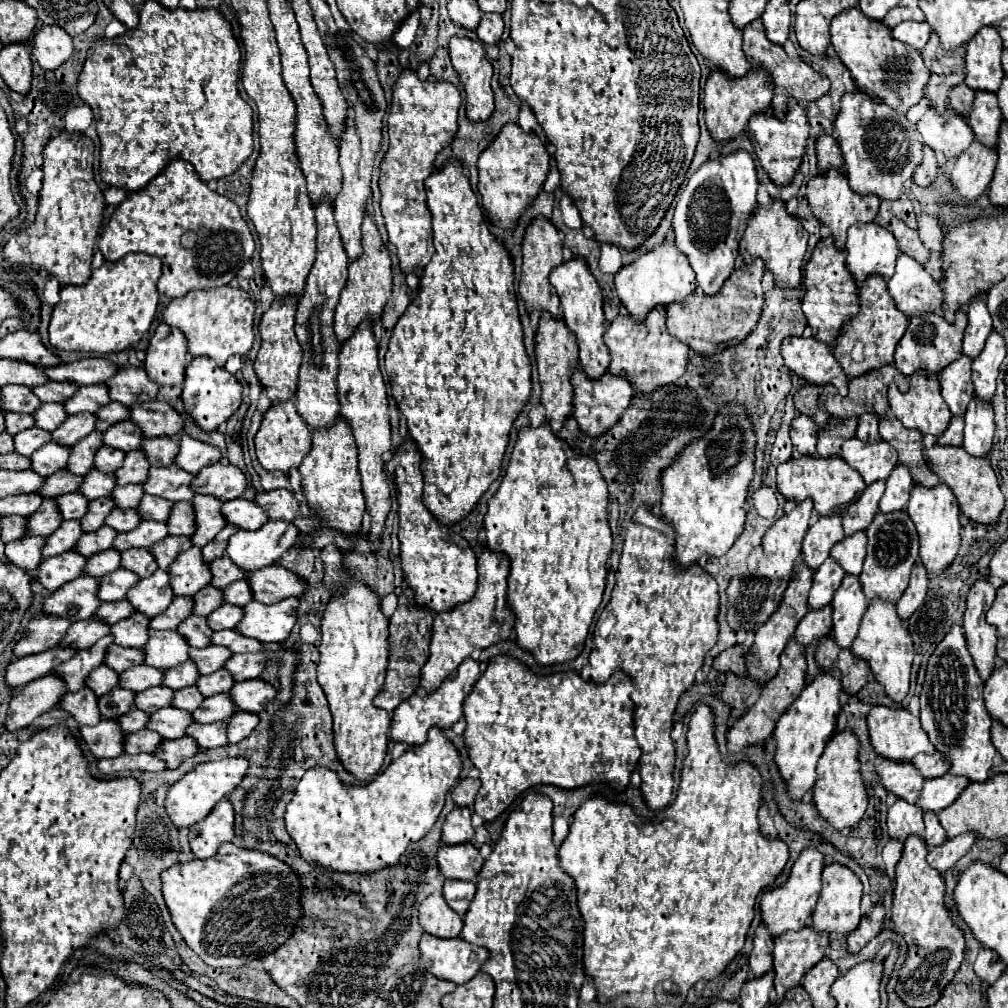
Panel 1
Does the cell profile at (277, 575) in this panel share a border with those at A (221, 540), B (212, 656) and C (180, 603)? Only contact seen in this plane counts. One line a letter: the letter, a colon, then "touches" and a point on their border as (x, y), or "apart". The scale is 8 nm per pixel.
A: apart
B: apart
C: apart

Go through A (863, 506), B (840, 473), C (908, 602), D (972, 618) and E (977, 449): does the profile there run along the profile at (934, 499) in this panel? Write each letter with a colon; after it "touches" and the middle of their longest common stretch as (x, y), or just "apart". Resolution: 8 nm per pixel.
A: apart
B: apart
C: touches (924, 568)
D: apart
E: apart

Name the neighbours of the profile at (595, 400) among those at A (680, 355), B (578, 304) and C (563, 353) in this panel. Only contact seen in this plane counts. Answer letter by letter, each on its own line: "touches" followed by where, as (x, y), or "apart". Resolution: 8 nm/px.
A: touches (623, 378)
B: touches (589, 375)
C: touches (572, 389)

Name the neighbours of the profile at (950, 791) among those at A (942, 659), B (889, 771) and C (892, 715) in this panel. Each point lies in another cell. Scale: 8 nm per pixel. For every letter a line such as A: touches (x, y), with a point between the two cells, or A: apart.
A: touches (959, 774)
B: touches (920, 790)
C: apart

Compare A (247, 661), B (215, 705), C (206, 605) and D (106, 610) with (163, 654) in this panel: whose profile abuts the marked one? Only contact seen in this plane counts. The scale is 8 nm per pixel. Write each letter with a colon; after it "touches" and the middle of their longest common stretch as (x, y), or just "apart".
A: apart
B: apart
C: apart
D: apart

